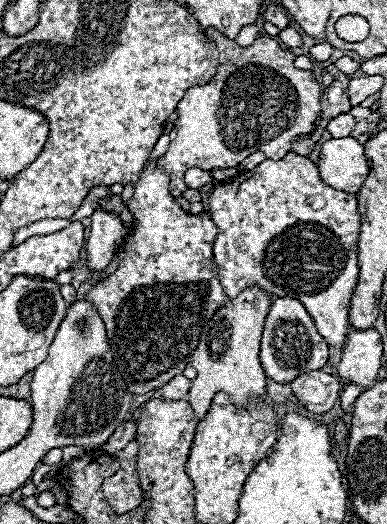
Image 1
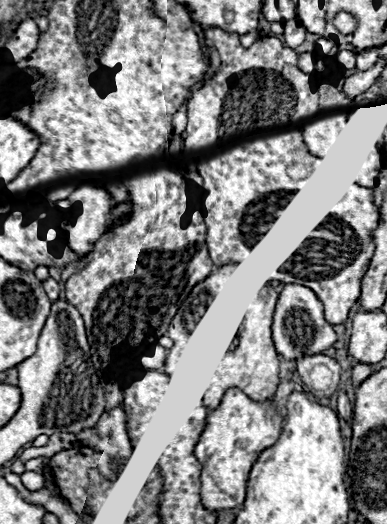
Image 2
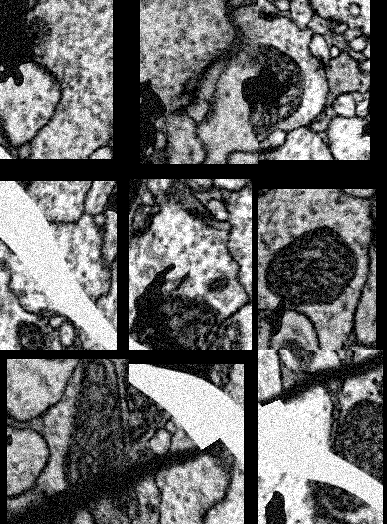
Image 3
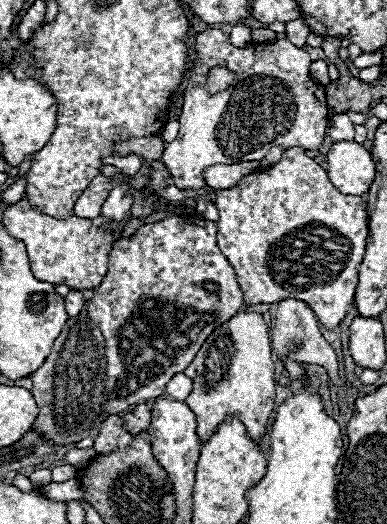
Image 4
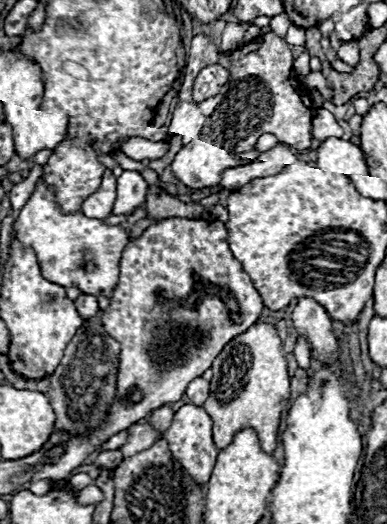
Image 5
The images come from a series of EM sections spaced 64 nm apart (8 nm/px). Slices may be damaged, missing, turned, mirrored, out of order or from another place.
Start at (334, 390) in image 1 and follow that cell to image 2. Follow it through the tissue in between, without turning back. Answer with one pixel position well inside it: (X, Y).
(322, 375)

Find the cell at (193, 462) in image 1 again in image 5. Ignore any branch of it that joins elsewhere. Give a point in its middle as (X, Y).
(237, 492)

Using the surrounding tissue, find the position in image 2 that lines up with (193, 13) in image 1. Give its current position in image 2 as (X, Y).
(192, 14)

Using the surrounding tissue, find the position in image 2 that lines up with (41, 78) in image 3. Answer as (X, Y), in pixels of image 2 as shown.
(24, 126)

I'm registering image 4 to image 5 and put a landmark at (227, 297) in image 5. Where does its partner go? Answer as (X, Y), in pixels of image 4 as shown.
(212, 292)

